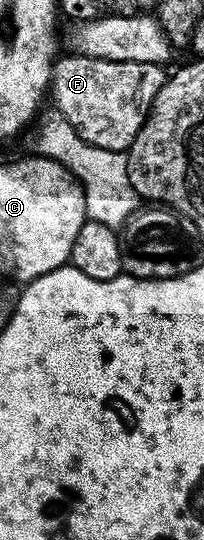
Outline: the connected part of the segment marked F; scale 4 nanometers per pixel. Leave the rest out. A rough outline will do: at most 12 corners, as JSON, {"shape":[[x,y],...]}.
{"shape":[[61,54],[55,110],[127,152],[162,89],[158,63]]}

